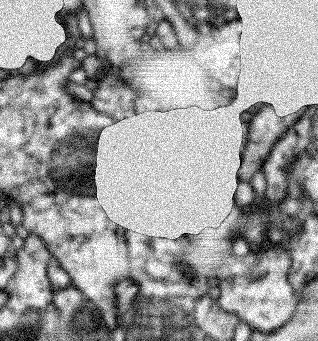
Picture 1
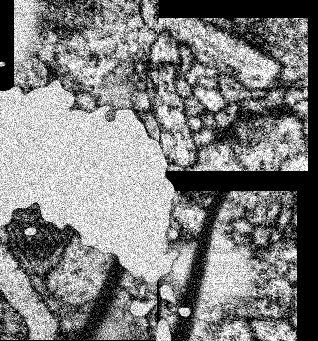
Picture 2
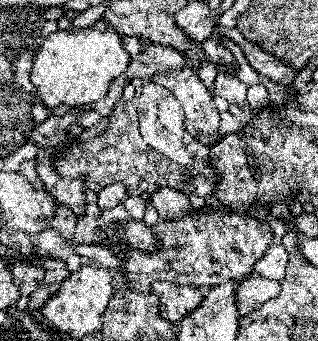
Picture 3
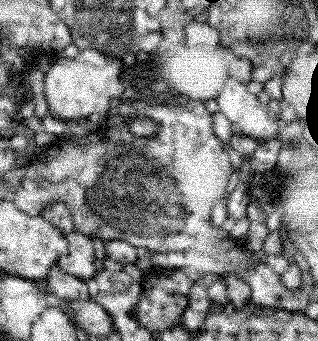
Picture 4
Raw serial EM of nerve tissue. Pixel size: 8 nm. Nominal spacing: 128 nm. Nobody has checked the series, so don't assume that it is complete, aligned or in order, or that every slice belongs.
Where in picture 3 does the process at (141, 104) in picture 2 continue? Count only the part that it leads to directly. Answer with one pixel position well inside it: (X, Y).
(309, 223)

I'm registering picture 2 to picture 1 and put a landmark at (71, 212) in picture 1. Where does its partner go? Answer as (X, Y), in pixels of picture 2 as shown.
(84, 59)

